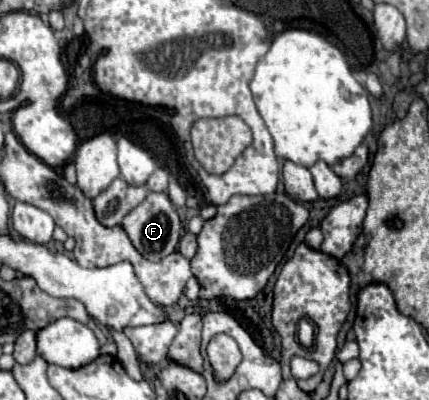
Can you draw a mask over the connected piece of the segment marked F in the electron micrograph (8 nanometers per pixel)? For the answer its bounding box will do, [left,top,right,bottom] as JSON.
[121,193,181,261]

